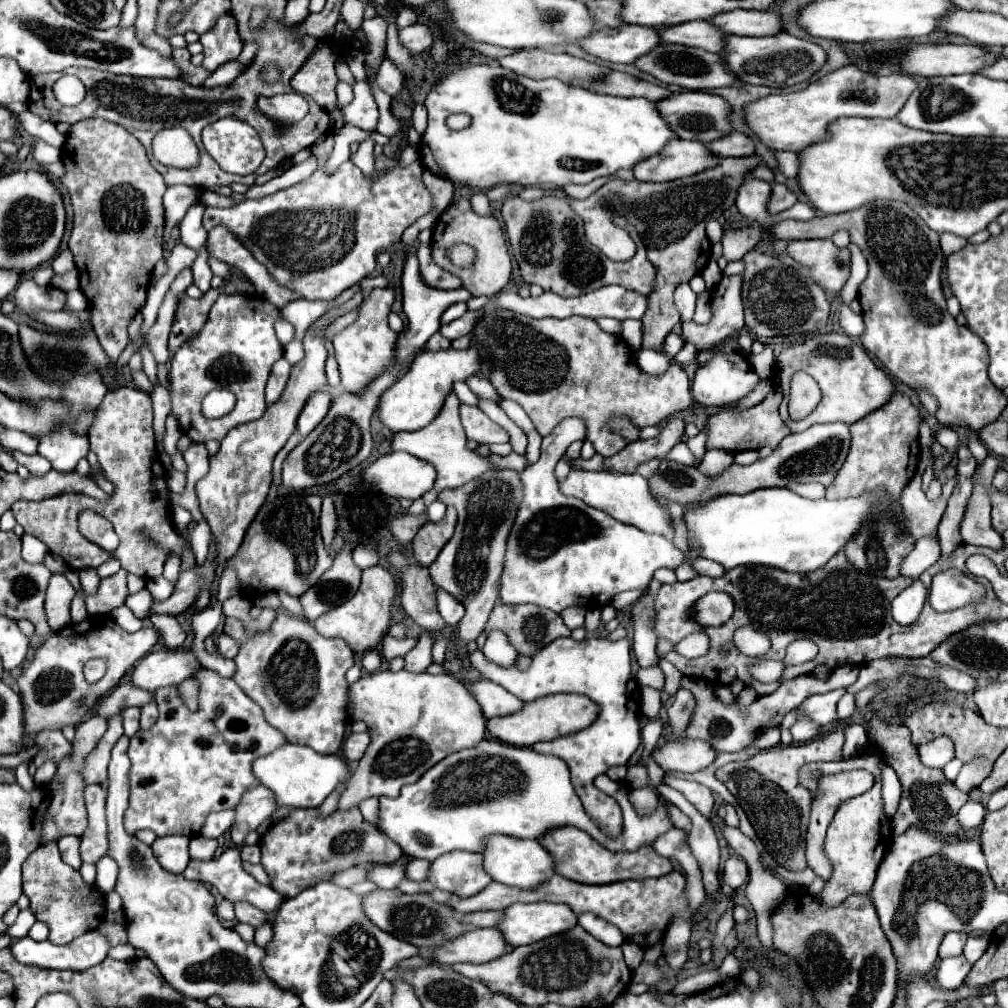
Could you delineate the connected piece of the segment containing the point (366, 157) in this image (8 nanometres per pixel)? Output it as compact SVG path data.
M368 139L359 145L358 151L350 157L351 161L357 165L364 175L370 180L373 176L373 149L374 141Z

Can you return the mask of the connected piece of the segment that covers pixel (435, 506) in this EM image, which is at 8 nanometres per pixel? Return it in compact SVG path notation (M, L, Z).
M434 501L428 505L428 519L430 521L442 521L444 515L446 515L446 505L442 501Z

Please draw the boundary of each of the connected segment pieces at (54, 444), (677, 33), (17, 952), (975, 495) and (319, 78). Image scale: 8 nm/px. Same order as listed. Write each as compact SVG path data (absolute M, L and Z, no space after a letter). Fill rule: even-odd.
M60 427L50 435L42 435L38 453L46 457L58 471L74 471L76 463L88 453L88 437L76 435L68 427Z
M686 21L684 25L662 27L662 29L658 29L658 35L660 35L662 43L700 47L700 49L708 49L712 53L724 55L722 41L726 35L720 29L712 27L708 21Z
M88 931L80 937L76 937L74 941L66 943L66 945L54 945L50 941L34 941L30 937L22 937L18 939L12 947L14 957L24 963L24 965L36 965L36 967L46 967L46 969L72 969L72 971L86 971L88 967L94 967L98 963L104 961L104 957L108 955L108 939L100 933L100 931Z
M982 483L973 486L972 497L966 507L966 515L960 527L960 535L964 543L984 545L990 549L1002 549L1002 537L990 525L990 499L988 487Z
M320 41L314 53L304 61L304 65L296 71L290 85L296 93L312 97L320 107L330 111L336 103L336 49L330 41Z

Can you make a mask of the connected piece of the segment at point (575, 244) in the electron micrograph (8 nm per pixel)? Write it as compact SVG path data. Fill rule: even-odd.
M508 197L502 207L502 219L506 225L506 235L512 245L514 259L520 265L520 275L526 283L536 283L544 291L554 291L562 297L582 295L606 285L622 285L626 289L648 295L654 281L654 265L646 257L644 243L636 229L624 219L616 215L616 225L630 231L630 237L636 243L636 255L628 261L628 265L616 265L604 253L594 249L584 239L584 229L580 217L576 217L574 209L568 205L566 197L544 197L538 201L524 201L522 197Z

